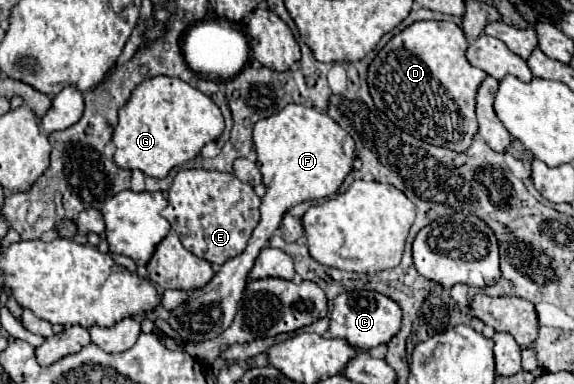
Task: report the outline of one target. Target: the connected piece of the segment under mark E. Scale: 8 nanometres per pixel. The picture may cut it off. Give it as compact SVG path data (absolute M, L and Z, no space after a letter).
M203 168L179 170L173 186L167 192L167 200L169 206L161 212L161 216L169 220L171 228L179 234L181 244L195 256L217 266L245 250L259 222L261 198L255 194L251 184L241 182L235 174L229 172Z

